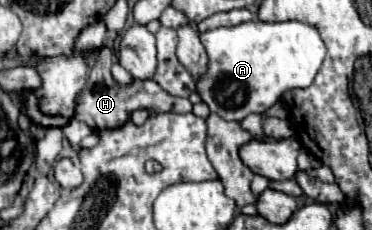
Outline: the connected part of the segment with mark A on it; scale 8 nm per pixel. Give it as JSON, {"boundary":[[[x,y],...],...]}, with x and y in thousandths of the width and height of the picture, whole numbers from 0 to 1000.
{"boundary":[[[672,91],[629,117],[586,117],[538,143],[559,239],[559,300],[532,335],[527,404],[570,491],[608,526],[651,526],[672,491],[720,483],[763,396],[828,378],[876,239],[871,178],[849,117],[763,91]]]}

